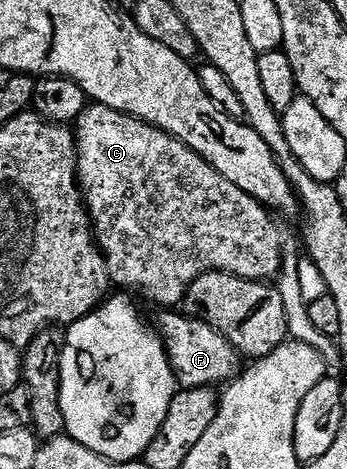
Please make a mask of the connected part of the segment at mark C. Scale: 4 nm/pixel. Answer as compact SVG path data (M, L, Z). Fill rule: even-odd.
M98 103L88 104L87 109L79 120L74 122L73 132L75 134L75 151L77 154L77 180L81 190L82 200L87 206L87 216L93 222L93 237L100 249L103 250L103 257L107 261L107 270L112 282L120 285L120 290L130 291L132 294L140 293L147 301L152 301L159 307L175 307L184 300L187 295L187 287L201 275L206 273L231 273L234 277L243 277L246 281L270 282L279 275L279 268L282 266L282 243L283 237L275 226L276 218L257 199L245 195L241 187L233 187L225 175L221 175L201 155L194 153L185 143L181 143L176 137L169 136L155 125L145 123L136 117L130 117L128 113L117 111L113 107L105 107Z

